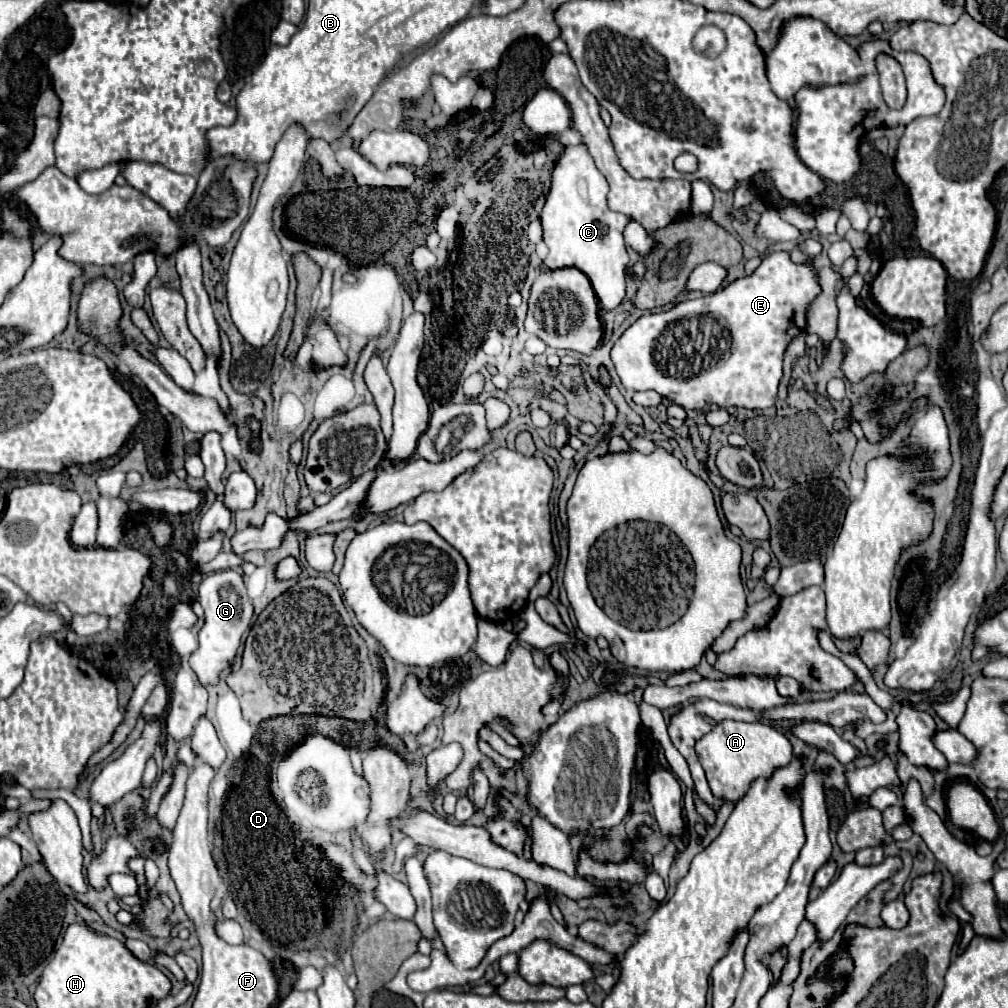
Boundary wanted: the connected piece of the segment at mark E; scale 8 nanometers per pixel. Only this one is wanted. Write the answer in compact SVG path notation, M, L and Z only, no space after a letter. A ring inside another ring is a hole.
M809 236L799 242L797 248L807 256L807 262L795 264L787 250L775 250L763 256L753 274L735 278L707 297L679 302L667 312L641 316L611 350L611 360L621 384L627 390L655 390L685 410L703 410L705 404L745 410L771 408L777 400L787 348L795 336L805 332L807 308L821 292L819 270L815 266L815 258L823 252L821 242ZM683 316L699 318L699 328L703 328L701 340L707 332L705 328L713 328L703 340L705 362L689 362L689 354L681 350L677 338L671 336L671 340L665 340L665 336L661 336L667 324L675 320L675 324L679 324Z

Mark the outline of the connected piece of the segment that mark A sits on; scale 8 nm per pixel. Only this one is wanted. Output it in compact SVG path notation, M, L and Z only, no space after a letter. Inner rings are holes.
M721 720L715 724L715 728L695 744L695 752L705 770L713 796L731 804L737 804L757 778L771 778L771 772L793 760L791 742L783 732L769 724L737 720Z

